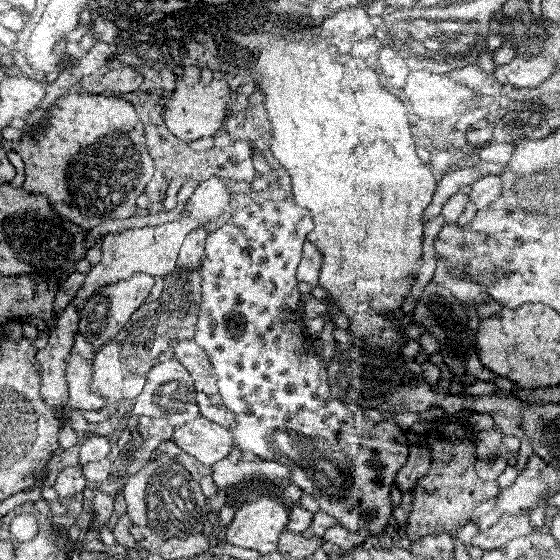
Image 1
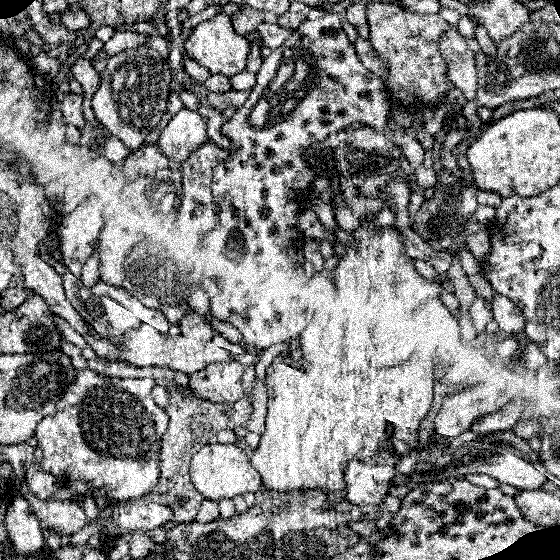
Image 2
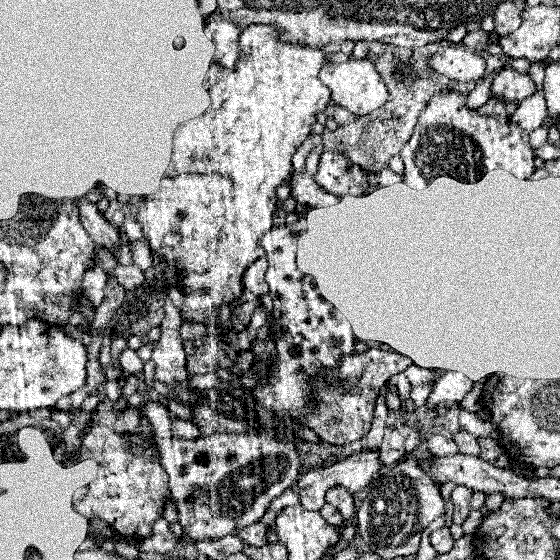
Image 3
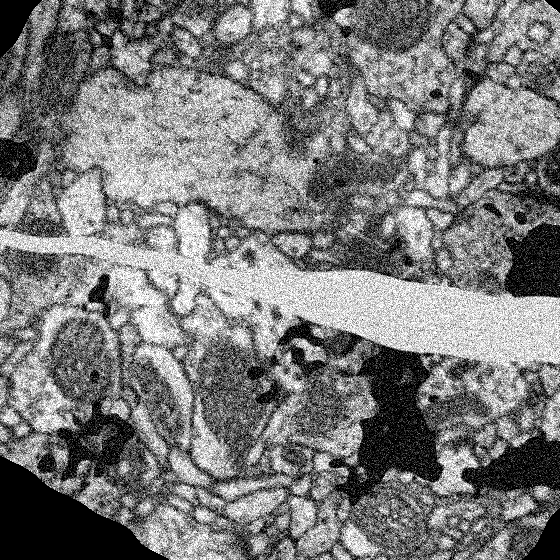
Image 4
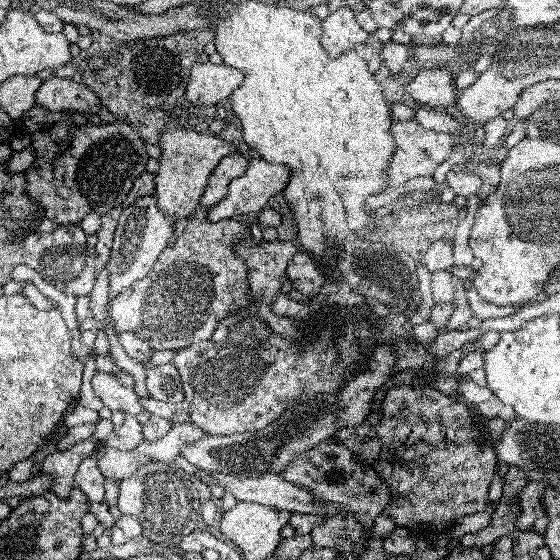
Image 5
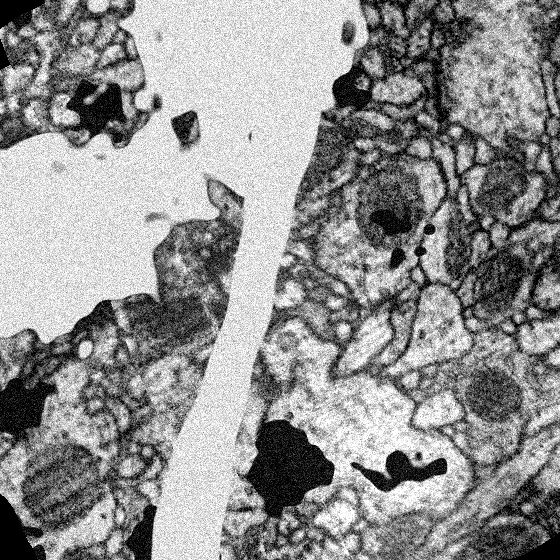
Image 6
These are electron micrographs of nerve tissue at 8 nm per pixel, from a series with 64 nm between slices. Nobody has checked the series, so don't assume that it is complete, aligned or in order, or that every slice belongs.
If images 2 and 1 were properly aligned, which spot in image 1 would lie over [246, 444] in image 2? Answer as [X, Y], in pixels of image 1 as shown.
[224, 128]

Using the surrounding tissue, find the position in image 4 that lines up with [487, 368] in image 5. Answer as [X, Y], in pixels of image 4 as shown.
[481, 155]

